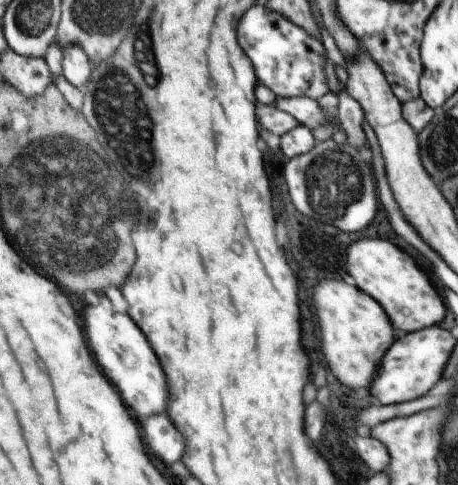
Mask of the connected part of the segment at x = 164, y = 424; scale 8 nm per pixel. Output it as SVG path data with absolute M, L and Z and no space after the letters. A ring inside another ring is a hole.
M167 414L143 418L143 436L153 454L157 454L165 464L175 464L185 452L183 434L177 432Z

